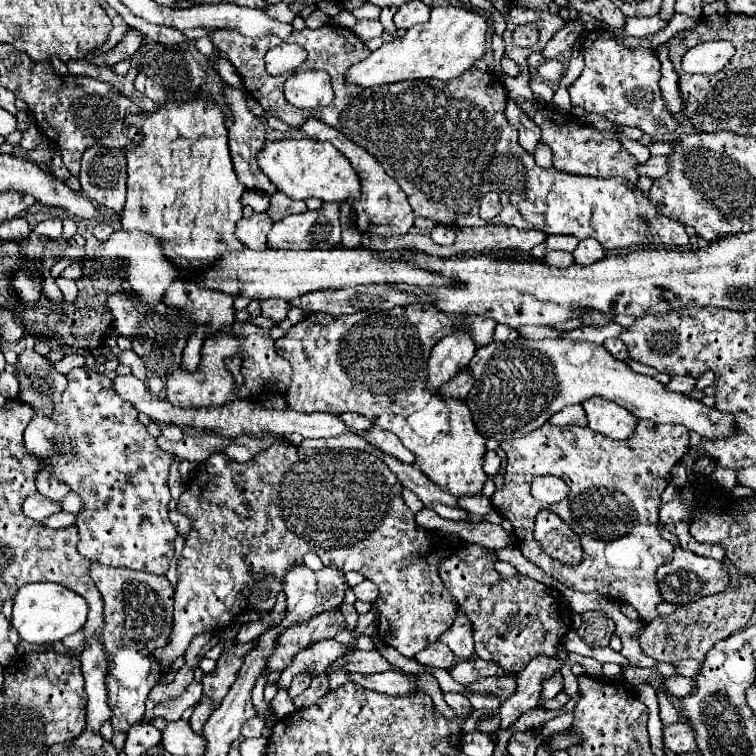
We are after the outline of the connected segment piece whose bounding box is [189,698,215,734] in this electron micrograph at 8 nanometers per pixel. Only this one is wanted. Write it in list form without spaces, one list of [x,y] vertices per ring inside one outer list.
[[[201,698],[201,702],[193,708],[193,716],[191,716],[189,724],[197,734],[203,732],[203,724],[207,722],[207,718],[211,716],[213,710],[215,710],[215,706],[211,704],[211,698]]]

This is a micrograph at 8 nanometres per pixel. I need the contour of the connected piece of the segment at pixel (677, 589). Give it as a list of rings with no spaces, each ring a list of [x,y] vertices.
[[[681,546],[675,548],[671,562],[659,566],[659,570],[655,572],[655,578],[659,582],[659,592],[663,592],[663,602],[671,602],[671,604],[689,604],[703,596],[723,592],[731,584],[729,570],[723,562],[711,560],[711,558],[701,558],[693,552],[683,550]]]

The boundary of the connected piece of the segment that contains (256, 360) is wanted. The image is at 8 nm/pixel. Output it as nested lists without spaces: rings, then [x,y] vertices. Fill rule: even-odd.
[[[235,322],[235,330],[231,334],[215,334],[215,338],[207,338],[201,348],[201,362],[195,372],[189,372],[185,366],[171,372],[165,378],[167,400],[173,406],[197,408],[197,406],[225,406],[225,402],[235,402],[235,398],[249,398],[253,390],[269,390],[273,394],[285,394],[291,384],[291,366],[275,352],[273,338],[269,330]],[[239,354],[243,358],[243,386],[235,386],[233,374],[223,366],[227,358],[235,358]]]

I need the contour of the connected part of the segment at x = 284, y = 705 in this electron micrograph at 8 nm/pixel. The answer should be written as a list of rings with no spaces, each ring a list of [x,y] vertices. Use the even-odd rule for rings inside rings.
[[[277,692],[277,696],[270,702],[270,706],[279,719],[291,714],[291,712],[295,712],[295,706],[293,706],[291,698],[287,696],[287,692]]]

